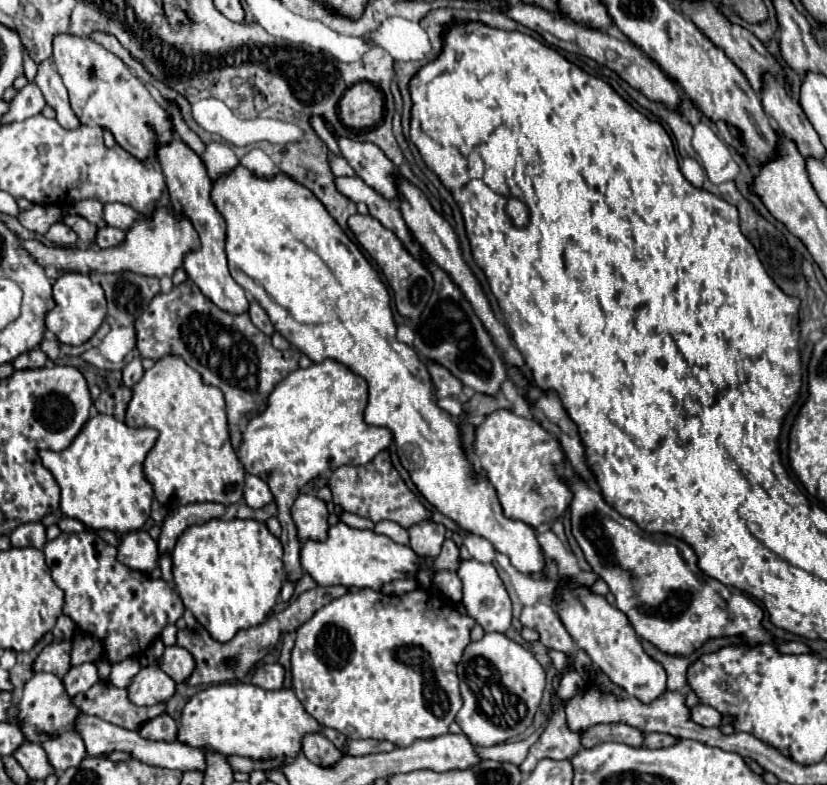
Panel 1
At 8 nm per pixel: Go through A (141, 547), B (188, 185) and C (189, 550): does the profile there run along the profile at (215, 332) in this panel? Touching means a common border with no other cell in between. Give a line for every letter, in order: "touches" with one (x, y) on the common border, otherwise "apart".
A: apart
B: touches (212, 301)
C: apart

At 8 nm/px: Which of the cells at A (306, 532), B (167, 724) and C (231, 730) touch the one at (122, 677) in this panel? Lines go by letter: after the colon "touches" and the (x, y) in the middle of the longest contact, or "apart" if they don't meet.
A: apart
B: apart
C: apart

